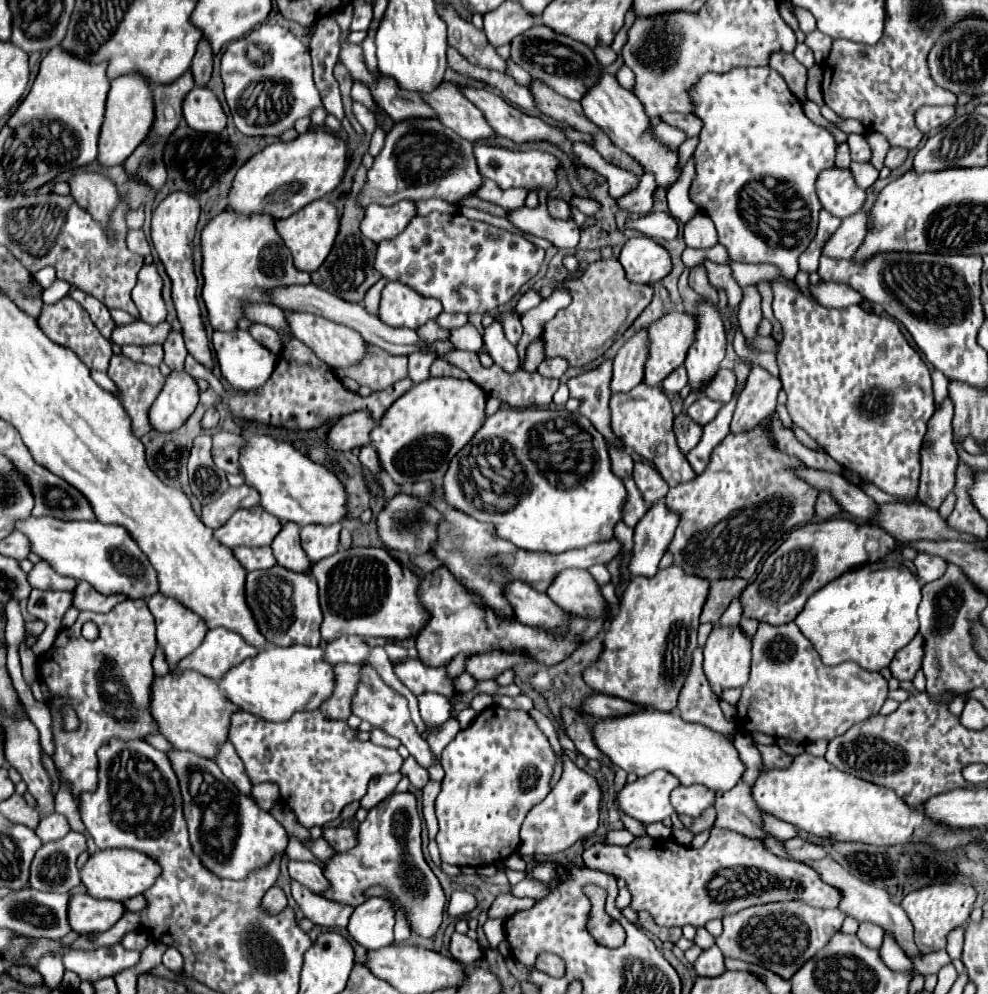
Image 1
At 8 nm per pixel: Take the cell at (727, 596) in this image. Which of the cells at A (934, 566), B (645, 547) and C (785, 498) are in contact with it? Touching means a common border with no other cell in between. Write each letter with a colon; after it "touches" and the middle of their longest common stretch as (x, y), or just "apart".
A: apart
B: apart
C: touches (731, 577)

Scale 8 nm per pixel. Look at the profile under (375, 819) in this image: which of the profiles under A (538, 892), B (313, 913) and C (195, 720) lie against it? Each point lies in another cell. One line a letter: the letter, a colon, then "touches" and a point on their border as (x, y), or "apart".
A: apart
B: touches (337, 901)
C: apart

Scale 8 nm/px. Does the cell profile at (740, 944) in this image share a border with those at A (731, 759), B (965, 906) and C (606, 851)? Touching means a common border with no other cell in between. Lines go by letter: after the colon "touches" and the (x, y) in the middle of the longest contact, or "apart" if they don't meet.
A: apart
B: apart
C: touches (781, 901)

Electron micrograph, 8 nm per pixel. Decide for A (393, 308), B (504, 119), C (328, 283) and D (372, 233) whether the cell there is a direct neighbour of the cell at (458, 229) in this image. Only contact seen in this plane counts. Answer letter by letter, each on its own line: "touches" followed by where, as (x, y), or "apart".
A: touches (419, 292)
B: apart
C: touches (374, 262)
D: touches (399, 233)

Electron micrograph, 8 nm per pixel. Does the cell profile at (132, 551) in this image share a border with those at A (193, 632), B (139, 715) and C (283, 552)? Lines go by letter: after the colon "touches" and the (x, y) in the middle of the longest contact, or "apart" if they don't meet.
A: touches (151, 595)
B: touches (136, 598)
C: apart

